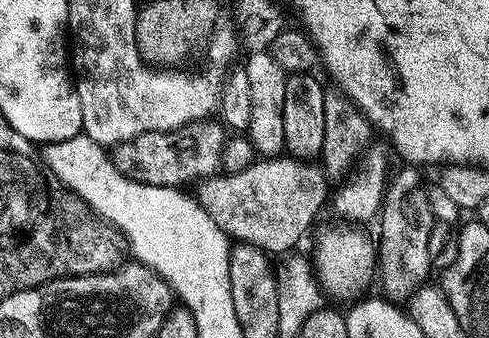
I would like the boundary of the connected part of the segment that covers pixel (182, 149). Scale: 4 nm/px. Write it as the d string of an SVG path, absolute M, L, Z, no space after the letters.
M204 119L185 124L171 131L149 131L131 141L121 141L109 156L129 179L146 185L181 187L185 182L214 176L220 168L220 153L227 138L226 128L218 121Z

